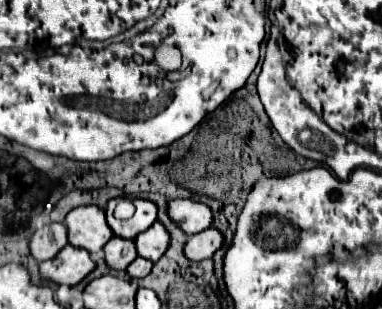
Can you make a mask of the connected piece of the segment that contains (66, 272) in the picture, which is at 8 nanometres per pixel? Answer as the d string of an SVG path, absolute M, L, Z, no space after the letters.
M68 244L52 260L46 260L40 264L40 274L42 274L42 278L52 280L56 284L76 286L94 268L96 268L96 262L92 260L90 252Z

